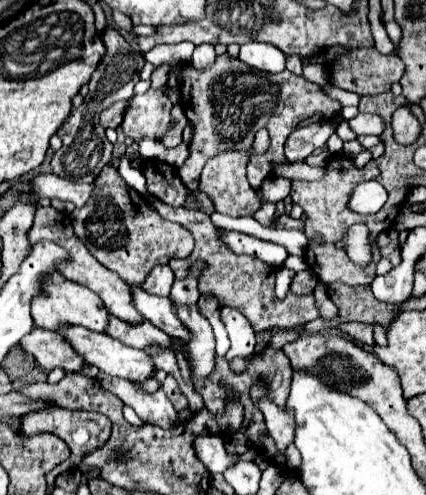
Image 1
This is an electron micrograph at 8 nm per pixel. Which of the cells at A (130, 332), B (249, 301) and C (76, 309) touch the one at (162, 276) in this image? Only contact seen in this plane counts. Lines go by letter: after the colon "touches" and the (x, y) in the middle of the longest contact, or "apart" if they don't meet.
A: apart
B: touches (172, 270)
C: apart

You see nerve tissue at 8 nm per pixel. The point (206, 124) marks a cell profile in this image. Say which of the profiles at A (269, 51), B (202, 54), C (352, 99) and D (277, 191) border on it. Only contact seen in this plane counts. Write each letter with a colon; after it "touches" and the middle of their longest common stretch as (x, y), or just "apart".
A: touches (259, 69)
B: touches (202, 69)
C: touches (333, 97)
D: touches (265, 179)

